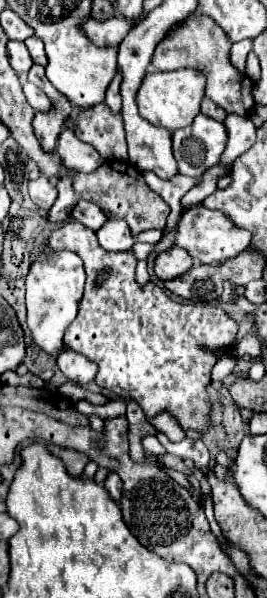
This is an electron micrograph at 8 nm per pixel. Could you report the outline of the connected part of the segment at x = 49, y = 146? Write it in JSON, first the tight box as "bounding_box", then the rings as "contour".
{"bounding_box":[34,87,72,151],"contour":[[[46,87],[44,91],[50,97],[52,107],[48,111],[38,111],[34,115],[34,133],[36,133],[44,151],[54,151],[60,131],[64,129],[64,123],[72,113],[72,105],[54,87],[50,87],[50,89]]]}

